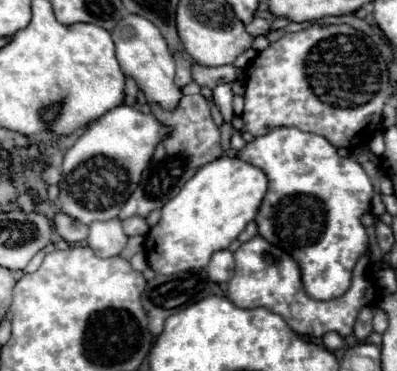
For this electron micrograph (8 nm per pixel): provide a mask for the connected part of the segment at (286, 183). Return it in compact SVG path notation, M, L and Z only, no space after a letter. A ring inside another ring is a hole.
M276 127L270 133L246 143L246 147L236 153L236 157L262 169L268 177L268 191L254 219L258 225L258 235L284 249L300 265L302 285L312 299L328 301L346 293L356 261L368 249L366 229L360 219L370 209L374 187L362 165L348 157L340 157L338 149L324 137L304 133L296 127Z

